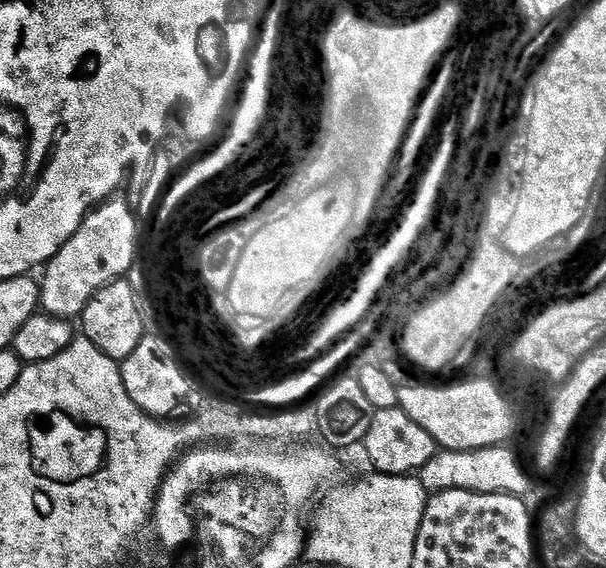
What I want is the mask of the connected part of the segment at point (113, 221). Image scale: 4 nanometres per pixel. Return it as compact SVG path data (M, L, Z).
M111 200L102 208L92 210L79 225L79 231L46 263L47 279L43 282L42 309L55 317L78 319L96 294L112 282L130 275L127 273L139 252L141 254L139 222L129 207L118 206L115 200Z

